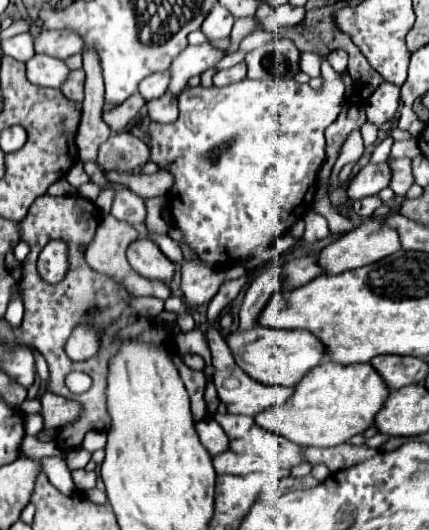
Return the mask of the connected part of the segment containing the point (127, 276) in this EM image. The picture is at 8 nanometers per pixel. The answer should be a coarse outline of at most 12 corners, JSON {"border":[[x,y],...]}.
{"border":[[113,215],[99,221],[85,261],[135,297],[167,299],[169,287],[137,275],[125,249],[139,231]]}

